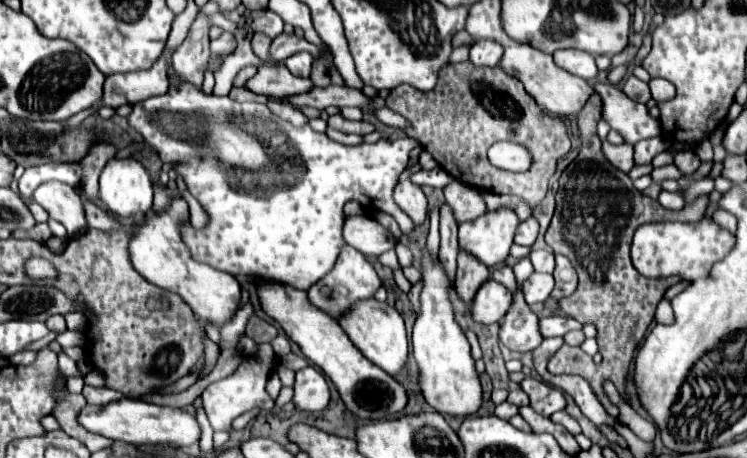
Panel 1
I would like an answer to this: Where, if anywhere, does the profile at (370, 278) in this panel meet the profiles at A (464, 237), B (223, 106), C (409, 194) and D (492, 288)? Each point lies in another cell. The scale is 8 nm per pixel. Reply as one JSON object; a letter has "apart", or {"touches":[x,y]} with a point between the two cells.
{"A":"apart","B":{"touches":[328,271]},"C":"apart","D":"apart"}

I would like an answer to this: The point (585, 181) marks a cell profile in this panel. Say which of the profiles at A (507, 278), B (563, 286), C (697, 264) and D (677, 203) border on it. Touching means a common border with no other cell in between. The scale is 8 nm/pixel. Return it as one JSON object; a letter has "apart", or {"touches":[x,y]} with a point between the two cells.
{"A":"apart","B":{"touches":[575,271]},"C":{"touches":[656,222]},"D":{"touches":[669,208]}}

